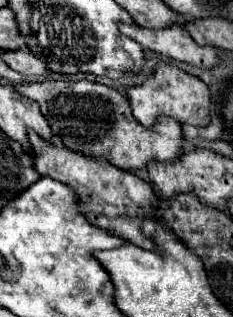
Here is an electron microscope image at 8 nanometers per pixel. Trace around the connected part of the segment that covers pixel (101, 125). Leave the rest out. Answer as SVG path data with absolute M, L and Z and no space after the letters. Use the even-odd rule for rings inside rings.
M80 80L80 82L38 82L38 84L18 84L16 90L30 100L36 100L40 112L46 116L52 132L68 146L70 150L106 158L110 164L132 170L144 168L150 158L154 160L174 160L184 150L182 126L172 118L156 118L154 128L146 128L132 116L130 102L124 94L116 92L98 82Z

